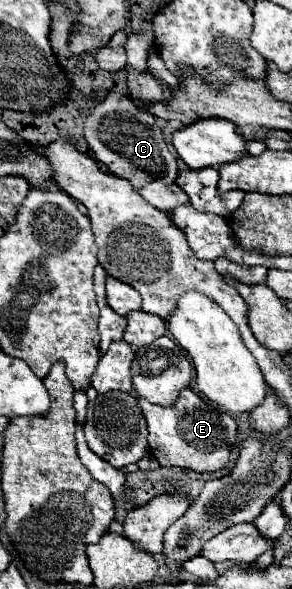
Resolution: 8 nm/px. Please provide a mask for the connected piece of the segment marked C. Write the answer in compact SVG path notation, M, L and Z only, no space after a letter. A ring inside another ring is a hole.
M151 22L141 28L139 34L131 34L127 38L127 66L117 72L119 80L115 82L115 88L107 94L107 98L91 112L91 116L85 120L85 138L95 154L95 160L103 164L113 176L125 178L137 188L137 192L155 208L171 214L173 208L177 206L187 206L187 194L177 186L177 160L169 152L163 132L155 122L155 116L141 110L133 98L129 98L129 88L127 88L127 74L131 70L145 72L147 64L147 50L153 44L153 30Z

